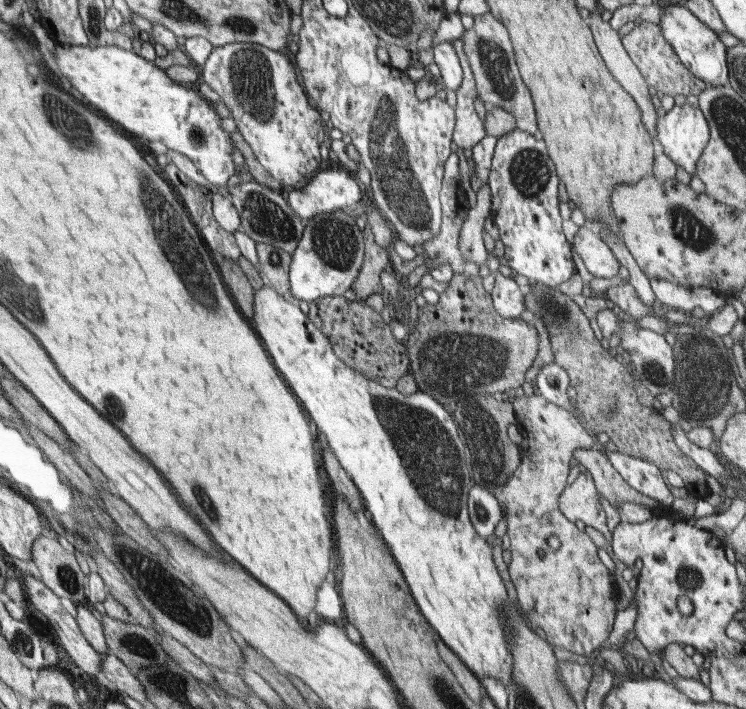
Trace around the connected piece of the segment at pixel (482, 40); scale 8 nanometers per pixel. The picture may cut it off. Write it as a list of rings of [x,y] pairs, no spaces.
[[[491,12],[476,15],[472,28],[465,30],[460,38],[465,45],[466,56],[470,60],[470,68],[477,80],[478,96],[489,106],[500,107],[514,114],[518,122],[518,130],[530,134],[538,132],[536,106],[530,89],[521,77],[515,63],[514,49],[510,42],[508,29]]]

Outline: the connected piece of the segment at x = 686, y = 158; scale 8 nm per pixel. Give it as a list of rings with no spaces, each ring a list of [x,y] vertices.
[[[687,102],[681,106],[674,105],[670,111],[666,111],[666,114],[658,117],[656,121],[657,151],[666,154],[669,160],[683,168],[692,177],[697,172],[697,163],[701,159],[701,153],[705,151],[709,138],[710,126],[705,114],[700,107],[695,108]]]

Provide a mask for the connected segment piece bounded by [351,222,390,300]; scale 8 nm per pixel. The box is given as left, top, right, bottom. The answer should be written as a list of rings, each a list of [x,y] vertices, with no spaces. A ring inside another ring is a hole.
[[[364,223],[364,261],[358,271],[358,277],[352,282],[352,291],[360,299],[366,299],[370,294],[382,294],[385,289],[380,281],[382,271],[389,269],[390,260],[385,247],[376,244],[374,234],[368,223]]]

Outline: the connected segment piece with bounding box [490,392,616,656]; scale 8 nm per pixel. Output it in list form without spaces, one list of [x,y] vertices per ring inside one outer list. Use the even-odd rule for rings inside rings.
[[[537,392],[515,399],[513,408],[517,416],[516,425],[523,437],[518,445],[520,464],[506,484],[490,490],[502,505],[502,512],[505,512],[502,518],[507,520],[506,533],[510,538],[509,549],[512,554],[507,566],[510,580],[516,588],[522,611],[533,626],[541,628],[546,633],[546,639],[550,644],[565,648],[574,654],[589,656],[594,652],[598,653],[600,646],[604,646],[602,642],[608,638],[606,632],[612,630],[616,620],[616,604],[612,600],[612,578],[611,574],[608,574],[608,568],[600,562],[598,548],[594,546],[590,536],[578,530],[574,526],[574,521],[560,512],[558,497],[566,486],[572,452],[578,448],[593,448],[594,438],[585,432],[580,420],[572,412]],[[550,536],[559,538],[560,549],[553,550],[548,545]]]

